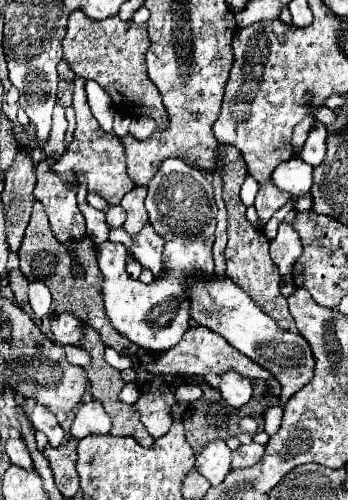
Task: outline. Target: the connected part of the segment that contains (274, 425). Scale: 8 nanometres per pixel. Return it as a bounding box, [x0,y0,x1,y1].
[265,406,283,436]

